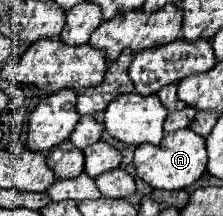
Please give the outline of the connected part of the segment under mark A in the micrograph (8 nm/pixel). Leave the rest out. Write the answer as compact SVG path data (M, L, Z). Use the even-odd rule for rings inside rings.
M190 128L164 136L162 144L142 144L134 154L136 174L154 190L182 190L192 186L206 170L206 140Z

